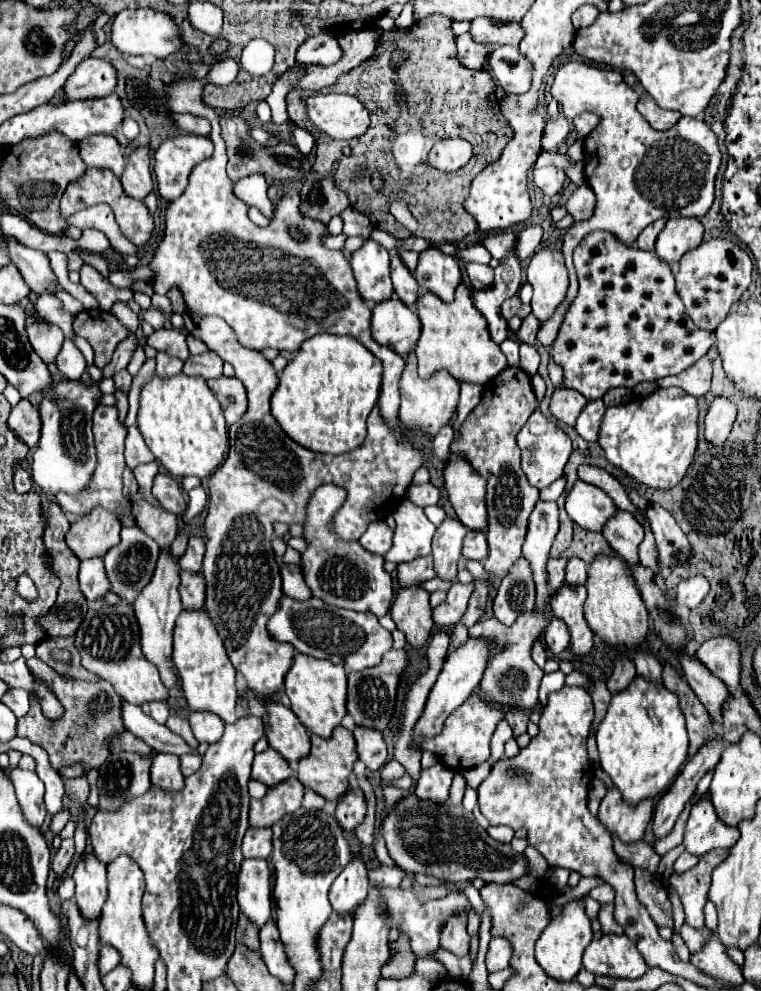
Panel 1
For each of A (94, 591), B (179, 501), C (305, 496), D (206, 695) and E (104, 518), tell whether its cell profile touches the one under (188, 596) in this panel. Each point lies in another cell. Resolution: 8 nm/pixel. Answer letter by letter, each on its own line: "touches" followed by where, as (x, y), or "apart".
A: apart
B: apart
C: touches (204, 590)
D: touches (192, 610)
E: apart

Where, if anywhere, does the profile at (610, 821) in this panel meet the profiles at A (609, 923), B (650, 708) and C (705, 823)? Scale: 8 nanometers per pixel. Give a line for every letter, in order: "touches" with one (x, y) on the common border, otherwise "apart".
A: apart
B: touches (627, 802)
C: apart

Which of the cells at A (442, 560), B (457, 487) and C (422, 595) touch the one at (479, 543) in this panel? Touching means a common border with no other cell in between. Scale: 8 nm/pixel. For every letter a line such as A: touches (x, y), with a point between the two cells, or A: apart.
A: touches (462, 542)
B: touches (477, 530)
C: apart

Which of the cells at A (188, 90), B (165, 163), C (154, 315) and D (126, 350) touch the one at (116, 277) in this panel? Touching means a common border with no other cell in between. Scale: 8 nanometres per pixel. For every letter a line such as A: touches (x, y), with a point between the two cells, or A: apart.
A: touches (153, 271)
B: apart
C: apart
D: apart

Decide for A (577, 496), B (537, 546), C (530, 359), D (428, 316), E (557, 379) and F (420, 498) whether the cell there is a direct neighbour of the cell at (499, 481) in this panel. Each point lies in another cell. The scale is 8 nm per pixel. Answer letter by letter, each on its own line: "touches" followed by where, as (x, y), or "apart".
A: apart
B: touches (527, 527)
C: touches (524, 373)
D: touches (495, 376)
E: apart
F: apart

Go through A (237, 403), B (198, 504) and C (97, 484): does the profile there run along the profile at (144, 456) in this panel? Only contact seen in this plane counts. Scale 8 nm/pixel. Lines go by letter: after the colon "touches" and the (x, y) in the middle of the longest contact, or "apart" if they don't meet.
A: apart
B: apart
C: touches (124, 448)

